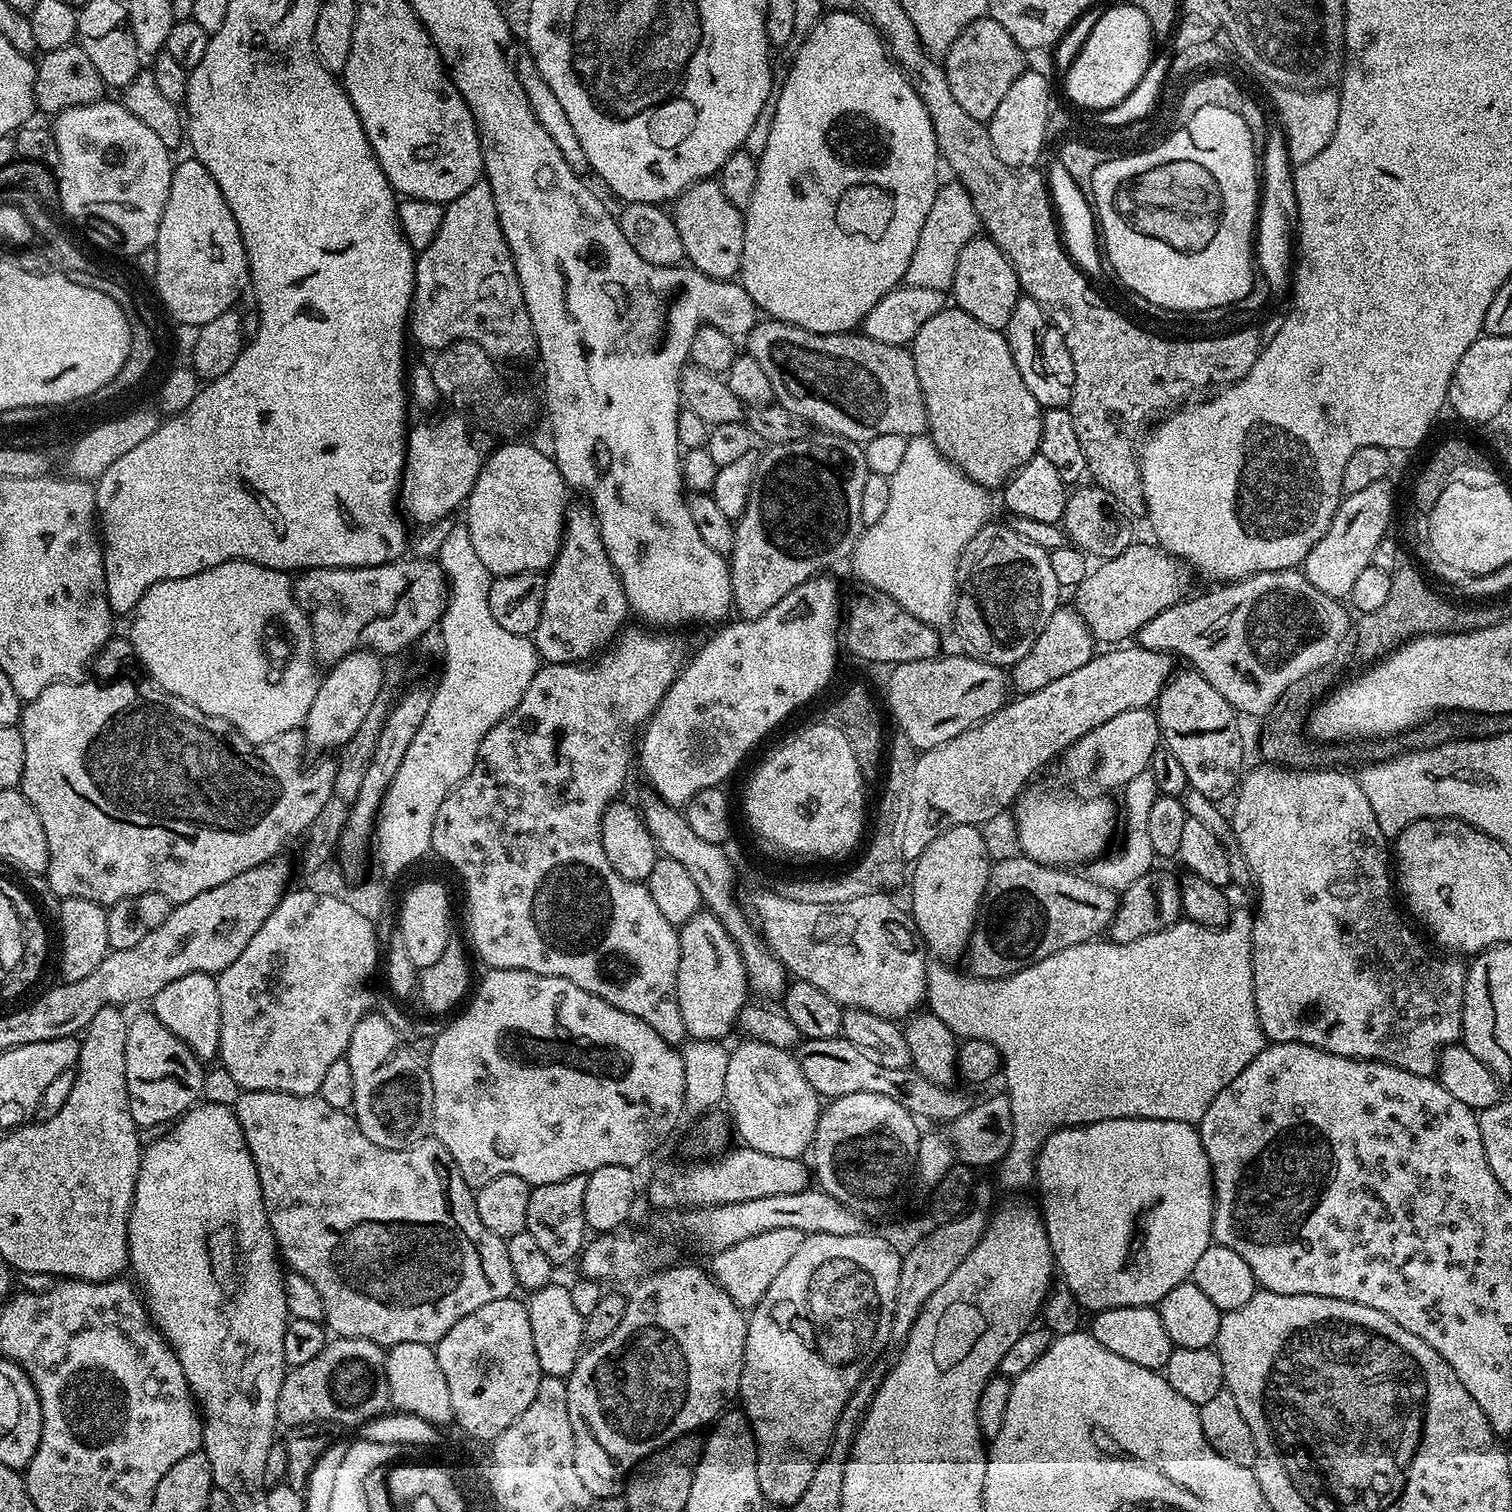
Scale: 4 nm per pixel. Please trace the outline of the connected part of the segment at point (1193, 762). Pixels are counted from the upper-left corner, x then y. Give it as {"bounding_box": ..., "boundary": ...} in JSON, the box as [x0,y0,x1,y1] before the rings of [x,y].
{"bounding_box":[1154,670,1245,802],"boundary":[[[1195,670],[1188,672],[1177,671],[1172,679],[1168,681],[1162,691],[1160,698],[1154,705],[1154,711],[1160,723],[1160,734],[1163,747],[1174,752],[1179,763],[1186,772],[1188,787],[1198,790],[1198,794],[1206,794],[1206,798],[1220,802],[1223,796],[1231,797],[1235,793],[1245,771],[1244,764],[1244,740],[1240,737],[1240,724],[1236,709],[1202,678],[1202,674]]]}

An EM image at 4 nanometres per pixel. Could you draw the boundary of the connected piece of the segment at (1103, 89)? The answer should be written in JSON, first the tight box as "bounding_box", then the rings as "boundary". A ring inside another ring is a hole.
{"bounding_box":[1063,2,1154,110],"boundary":[[[1127,2],[1101,11],[1094,30],[1063,77],[1066,96],[1080,99],[1080,110],[1101,110],[1122,102],[1137,86],[1154,55],[1154,37],[1146,14]]]}

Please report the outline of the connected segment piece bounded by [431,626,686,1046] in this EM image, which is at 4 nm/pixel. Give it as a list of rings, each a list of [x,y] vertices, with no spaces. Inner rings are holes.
[[[625,627],[615,637],[611,647],[601,651],[594,662],[545,663],[537,670],[530,686],[526,686],[526,694],[522,694],[522,702],[518,702],[518,706],[514,706],[514,710],[506,714],[502,722],[495,724],[486,734],[486,738],[482,738],[474,770],[470,770],[470,774],[466,774],[460,785],[453,788],[444,799],[442,806],[438,806],[438,814],[434,814],[431,851],[437,852],[460,875],[460,880],[464,883],[464,892],[468,895],[468,936],[472,939],[471,951],[476,951],[481,962],[488,964],[484,966],[489,969],[526,970],[534,974],[566,978],[574,982],[574,986],[582,986],[582,990],[586,990],[591,996],[610,1002],[610,1006],[618,1010],[626,1010],[626,1014],[634,1014],[634,1018],[642,1018],[646,1026],[658,1030],[658,1034],[666,1043],[680,1046],[686,1040],[686,1033],[682,1010],[676,997],[680,961],[680,933],[677,925],[662,918],[654,898],[650,898],[647,883],[622,878],[614,870],[614,866],[610,866],[610,858],[606,858],[606,850],[602,850],[600,837],[602,814],[609,804],[613,803],[615,796],[612,795],[623,790],[624,779],[628,776],[628,727],[639,729],[649,720],[682,667],[680,648],[674,641],[667,640],[664,636],[651,636],[650,633],[643,632],[648,630],[640,628]]]

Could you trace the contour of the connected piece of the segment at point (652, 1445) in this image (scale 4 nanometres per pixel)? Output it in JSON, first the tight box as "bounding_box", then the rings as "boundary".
{"bounding_box":[566,1264,748,1498],"boundary":[[[684,1264],[681,1268],[668,1268],[665,1272],[653,1271],[643,1277],[635,1285],[632,1296],[627,1297],[628,1305],[626,1314],[622,1314],[622,1322],[606,1334],[606,1338],[595,1341],[591,1346],[581,1351],[574,1370],[566,1377],[566,1406],[570,1414],[570,1426],[574,1430],[576,1439],[576,1469],[578,1478],[596,1496],[616,1498],[621,1495],[622,1484],[616,1479],[627,1477],[641,1462],[648,1459],[654,1452],[659,1452],[670,1442],[674,1442],[679,1436],[687,1436],[695,1433],[695,1428],[711,1425],[716,1417],[721,1415],[729,1407],[731,1400],[737,1399],[740,1391],[740,1379],[742,1378],[742,1366],[744,1365],[744,1347],[746,1346],[746,1334],[748,1333],[748,1321],[745,1313],[725,1294],[720,1285],[707,1271],[695,1268],[692,1264]]]}

